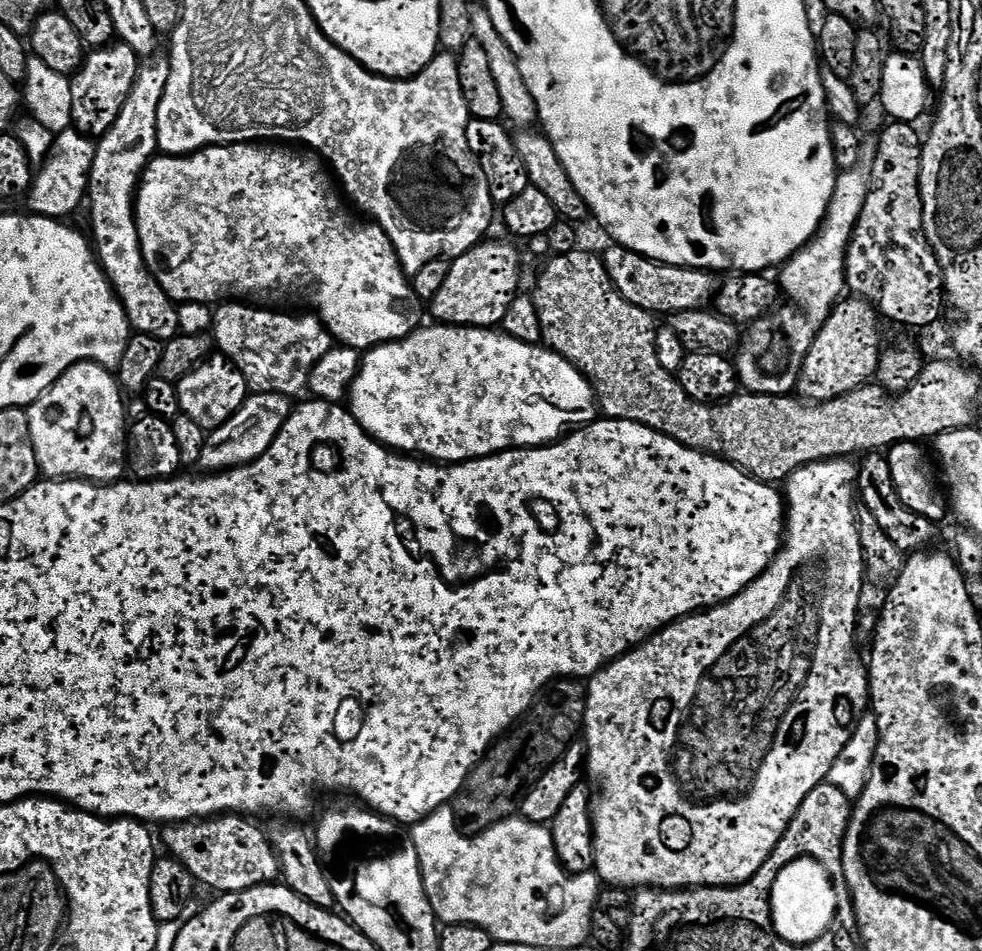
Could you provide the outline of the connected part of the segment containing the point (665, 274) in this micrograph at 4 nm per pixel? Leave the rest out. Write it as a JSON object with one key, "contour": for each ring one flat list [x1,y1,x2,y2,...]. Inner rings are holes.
{"contour":[[613,243,611,247,602,252,602,259,612,284,622,294,622,298,626,298,626,302,642,310,653,314,659,314,659,312,673,314,703,309,718,291,717,277,711,272,659,264,634,250,626,250,618,243]]}

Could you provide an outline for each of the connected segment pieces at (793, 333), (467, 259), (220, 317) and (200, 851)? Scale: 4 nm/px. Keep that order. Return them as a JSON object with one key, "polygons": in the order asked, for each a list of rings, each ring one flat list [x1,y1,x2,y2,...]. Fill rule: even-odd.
{"polygons":[[[865,139,860,145,860,164,837,175,834,194,830,198,828,213,820,223,820,229,806,247,795,252,787,264,779,269,779,291,783,295,785,292,800,308,780,306,767,316,747,325,734,352,736,379,745,393,763,398,787,396,796,392,802,362,806,362,806,354,810,354,814,338,845,295,848,286,846,254,858,226,862,206,866,206,868,183,872,181,872,163,875,157,876,140]],[[492,239,475,244,466,254,451,261,450,274,446,274,442,290,430,301,433,321,458,324,461,328,495,329,503,325,520,284,520,256,515,243,503,244]],[[224,302,212,316,210,335,218,349,246,378,252,392,277,392,295,397,295,392,308,388,308,379,321,358,334,347,319,316,291,316,268,306,253,306,247,302]],[[225,814,205,818,199,822,186,820,179,824,170,824,163,829,164,844,169,848,171,859,177,860,191,874,197,885,213,888,213,893,241,892,254,886,275,884,281,879,280,860,276,857,276,849,272,846,269,833,263,832,256,824,251,824,244,814]]]}

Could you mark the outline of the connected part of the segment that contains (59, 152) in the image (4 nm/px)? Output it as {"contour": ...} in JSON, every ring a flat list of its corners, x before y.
{"contour":[[75,127,55,133,53,148,43,164,39,165,32,181,32,187,26,193,27,211,33,216,45,216,51,220,67,221,76,211,81,211,88,195,90,166,94,166,96,140,83,136]]}

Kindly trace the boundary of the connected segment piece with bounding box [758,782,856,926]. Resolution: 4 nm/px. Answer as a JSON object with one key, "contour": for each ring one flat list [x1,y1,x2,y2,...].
{"contour":[[827,782,818,785,810,794,806,794,806,802,798,806,790,826,784,831,784,837,778,842,778,846,770,854,770,858,758,870,758,875,762,876,764,883,771,885,776,879,777,870,785,868,790,862,794,862,799,856,810,856,818,861,822,867,830,874,832,885,836,891,836,910,839,923,849,926,856,923,856,912,852,908,852,895,848,892,848,883,844,877,844,839,848,823,852,817,853,801,838,790,838,786]]}

